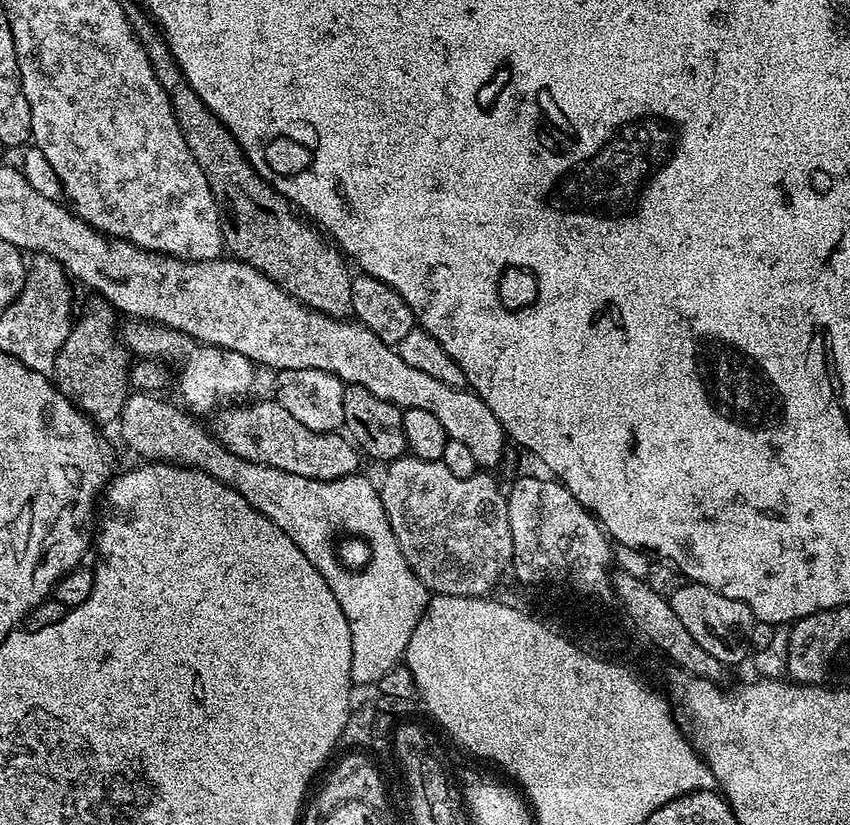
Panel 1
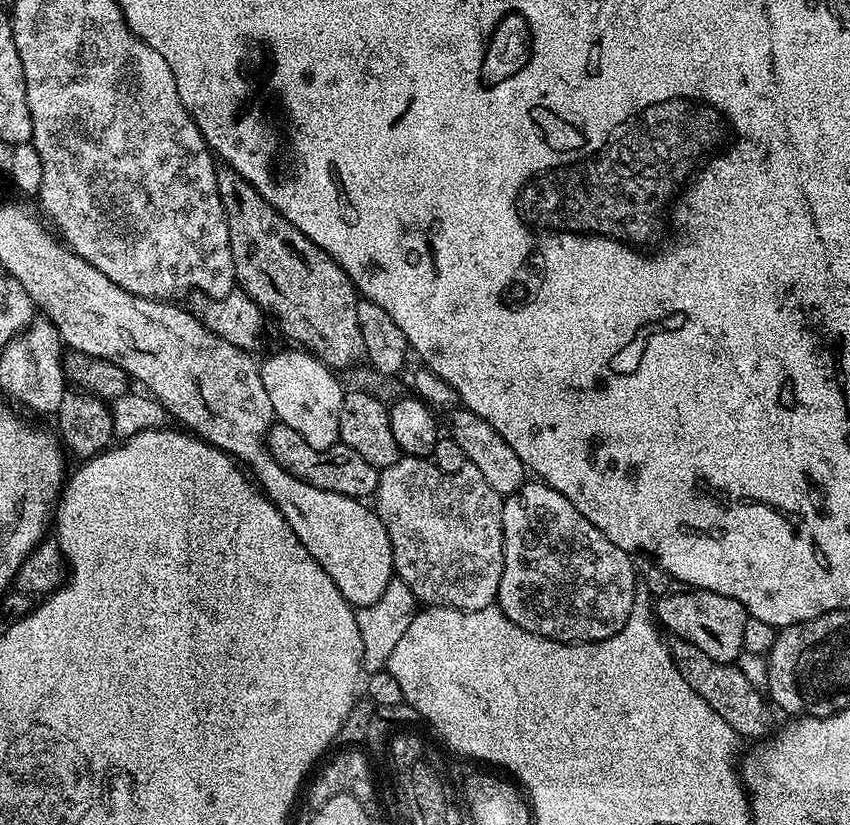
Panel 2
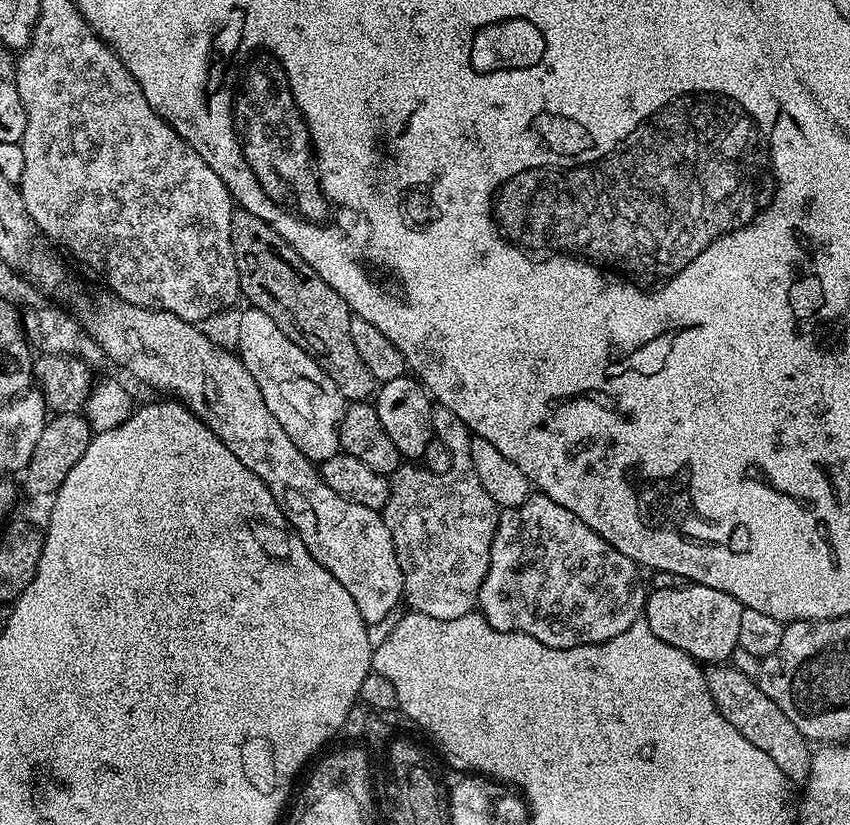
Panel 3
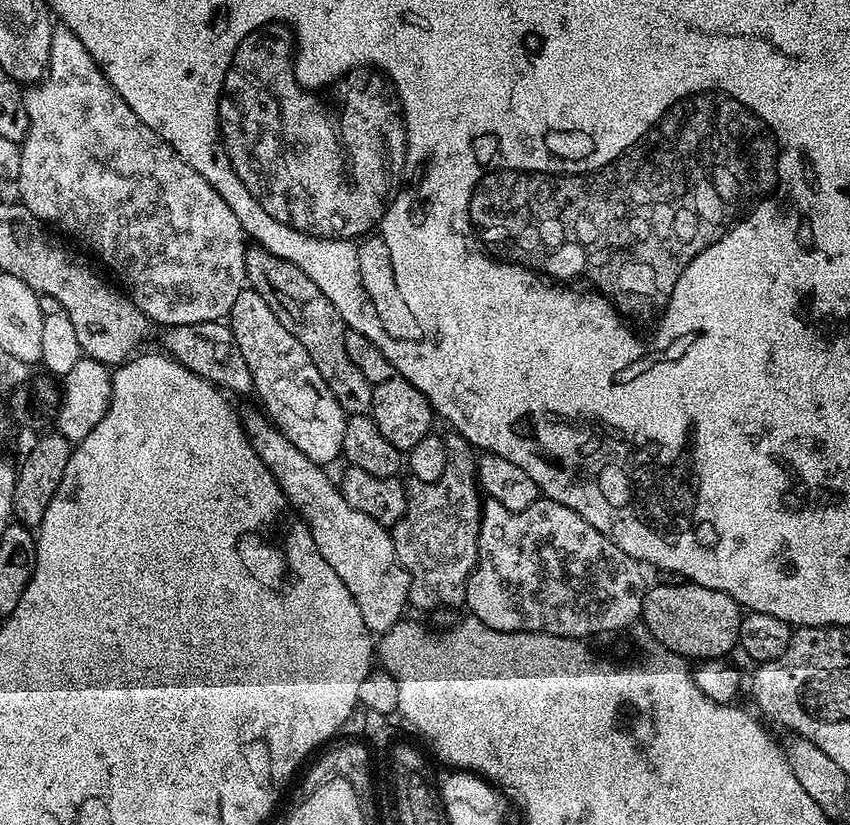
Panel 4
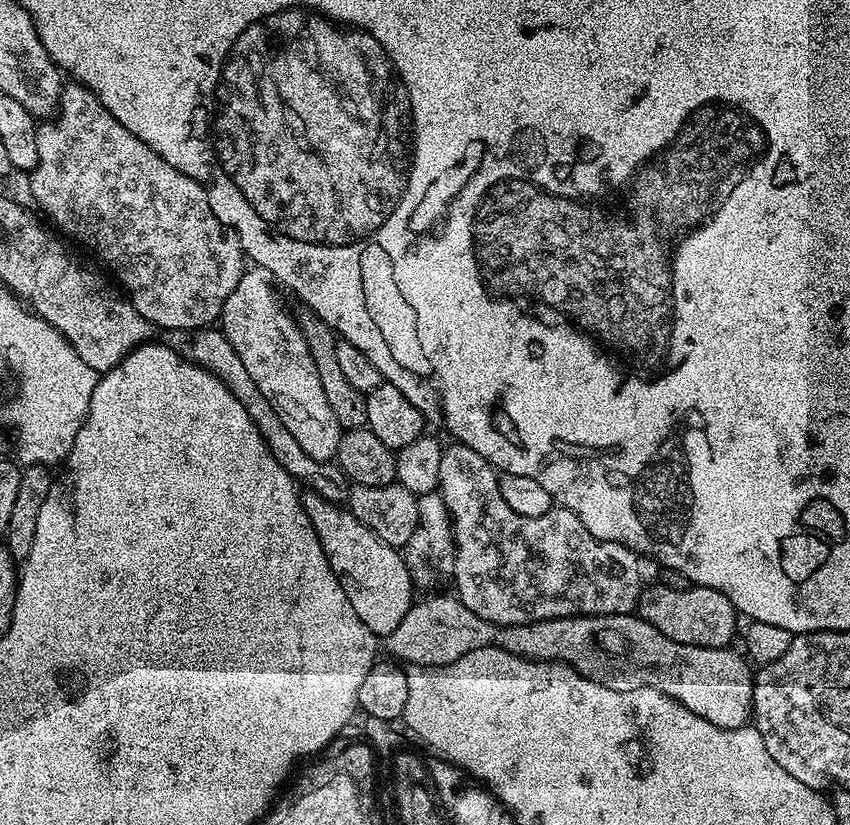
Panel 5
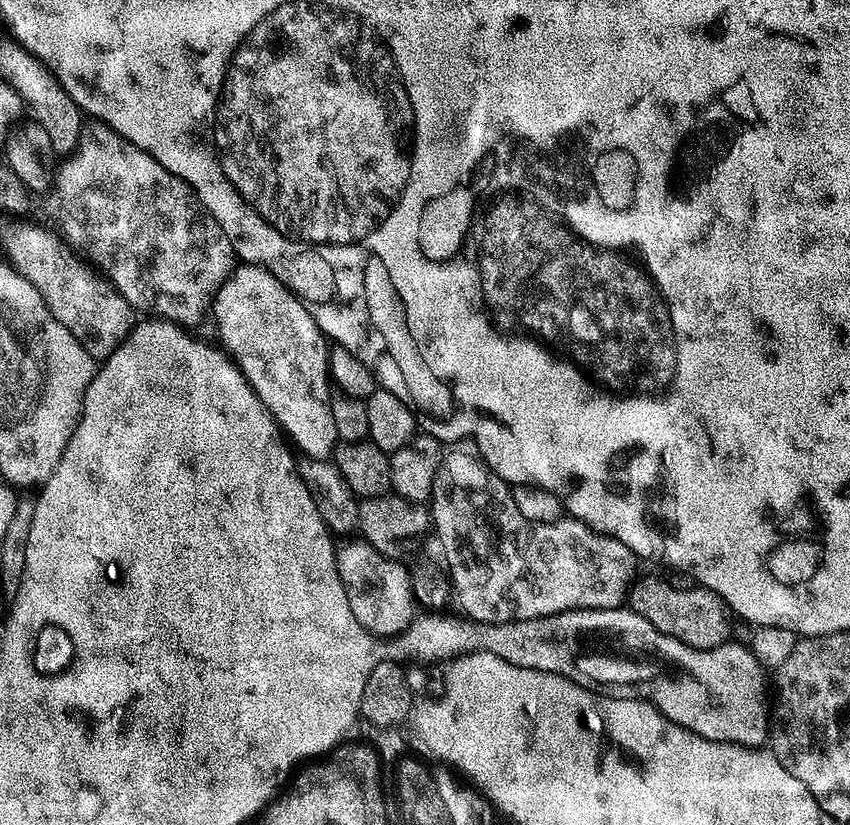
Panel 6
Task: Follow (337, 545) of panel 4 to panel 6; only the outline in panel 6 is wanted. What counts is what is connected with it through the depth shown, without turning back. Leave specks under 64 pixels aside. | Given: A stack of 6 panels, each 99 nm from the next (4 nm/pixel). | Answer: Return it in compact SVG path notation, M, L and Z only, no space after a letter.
M359 543L341 547L336 554L336 565L346 586L350 610L354 610L354 618L358 618L364 631L378 637L399 636L411 626L418 612L418 605L412 597L409 569L401 561L378 554L374 546Z

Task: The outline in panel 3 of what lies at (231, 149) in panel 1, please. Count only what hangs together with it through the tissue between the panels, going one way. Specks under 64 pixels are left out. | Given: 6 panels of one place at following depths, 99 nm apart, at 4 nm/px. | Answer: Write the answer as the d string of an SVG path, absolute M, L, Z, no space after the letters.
M243 210L233 211L230 234L243 299L245 301L248 299L247 303L251 307L266 310L266 314L270 314L270 318L278 322L278 330L282 330L282 334L286 334L290 342L306 350L306 354L310 354L310 358L318 362L318 366L330 378L330 382L338 386L345 401L367 401L375 393L378 381L370 374L366 362L362 362L358 349L354 347L354 342L350 339L350 318L354 313L346 301L340 297L338 290L322 282L322 278L318 278L315 270L300 257L298 250L294 250L294 246L287 244L282 234L278 234L278 230L262 222L262 218L254 218L254 214Z

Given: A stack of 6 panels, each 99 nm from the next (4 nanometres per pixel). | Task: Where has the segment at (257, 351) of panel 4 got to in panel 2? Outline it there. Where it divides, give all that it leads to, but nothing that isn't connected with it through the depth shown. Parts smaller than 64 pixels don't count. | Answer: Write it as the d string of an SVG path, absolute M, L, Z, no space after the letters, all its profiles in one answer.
M288 346L285 352L276 352L259 361L262 386L270 398L272 415L290 430L298 430L314 450L326 450L340 439L338 414L342 410L345 385L336 381L337 373L307 350Z

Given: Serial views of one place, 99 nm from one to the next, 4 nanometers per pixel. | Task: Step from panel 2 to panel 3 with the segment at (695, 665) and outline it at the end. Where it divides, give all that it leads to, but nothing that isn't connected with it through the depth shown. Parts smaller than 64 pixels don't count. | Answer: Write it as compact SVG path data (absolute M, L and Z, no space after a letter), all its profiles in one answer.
M728 662L711 665L706 675L710 698L714 698L714 706L718 706L722 718L726 718L726 722L730 722L730 726L734 726L734 730L746 738L746 742L754 742L758 750L770 754L770 758L774 758L774 766L778 766L789 781L807 780L813 754L810 741L802 735L798 726L794 726L794 722L790 722L790 718L786 718L786 714L782 714L782 710L778 710L776 703L766 698L759 683Z

